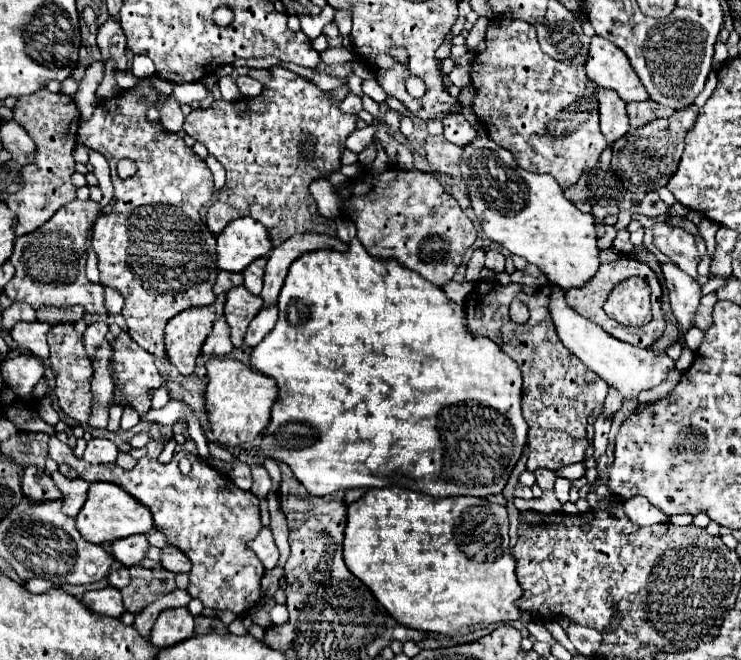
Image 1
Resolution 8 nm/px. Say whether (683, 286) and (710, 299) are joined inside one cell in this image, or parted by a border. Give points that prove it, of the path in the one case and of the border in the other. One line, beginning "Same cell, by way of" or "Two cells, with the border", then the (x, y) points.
Two cells, with the border (695, 327), (694, 318), (696, 317), (696, 312), (698, 311), (703, 295)

